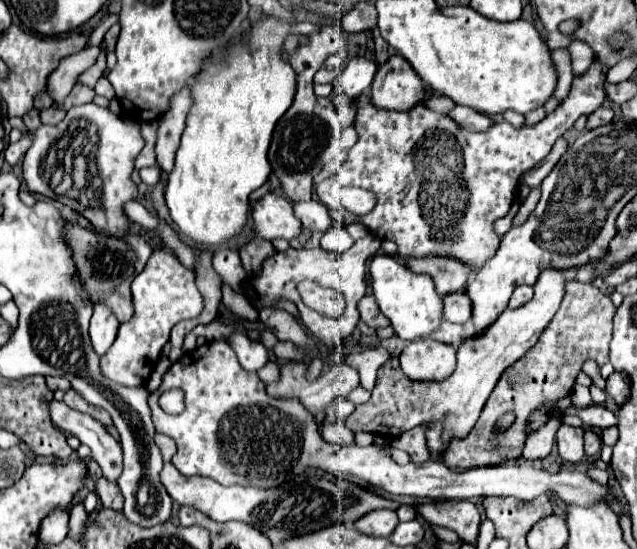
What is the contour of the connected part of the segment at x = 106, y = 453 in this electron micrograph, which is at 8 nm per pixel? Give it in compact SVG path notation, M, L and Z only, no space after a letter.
M53 399L49 409L53 425L63 433L75 435L83 445L89 445L93 451L93 459L103 471L103 477L109 481L117 481L123 469L123 453L121 445L107 433L107 429L99 421L93 421L93 417L77 413L61 401Z

